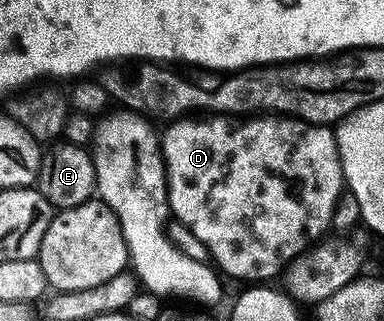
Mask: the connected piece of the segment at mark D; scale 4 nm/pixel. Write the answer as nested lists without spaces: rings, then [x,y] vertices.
[[[201,115],[196,119],[182,119],[166,124],[165,134],[160,134],[161,156],[165,159],[165,186],[169,188],[169,212],[180,224],[186,225],[211,251],[212,264],[226,278],[238,277],[241,283],[269,283],[272,277],[280,278],[292,261],[310,252],[326,236],[329,224],[337,213],[337,200],[341,189],[346,188],[345,176],[341,170],[341,160],[337,150],[337,134],[328,125],[308,125],[298,117],[280,115],[254,115],[248,119],[234,119],[224,115]]]

